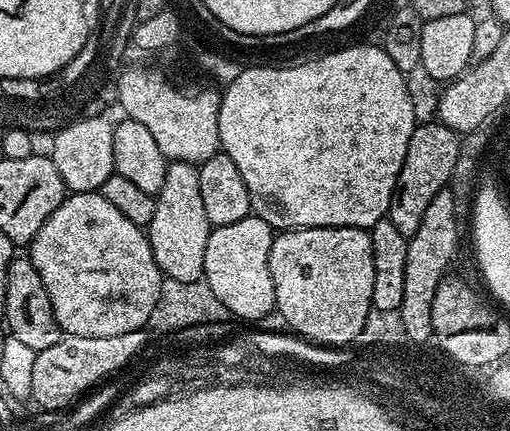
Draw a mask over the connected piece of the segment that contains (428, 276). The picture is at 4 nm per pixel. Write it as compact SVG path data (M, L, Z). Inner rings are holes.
M444 190L433 198L433 202L429 202L421 217L421 226L417 226L417 234L410 236L407 242L405 294L401 298L399 312L405 334L412 345L423 346L432 339L433 296L437 294L437 286L448 275L447 267L458 248L459 216L455 213L455 196L451 190Z

